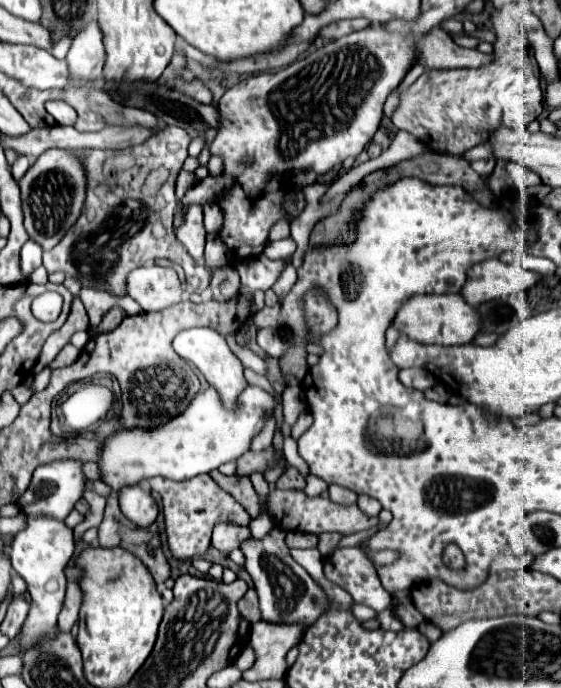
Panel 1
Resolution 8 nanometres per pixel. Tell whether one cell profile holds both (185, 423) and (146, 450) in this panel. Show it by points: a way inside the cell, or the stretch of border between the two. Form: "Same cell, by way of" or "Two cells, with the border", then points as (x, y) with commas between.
Same cell, by way of (165, 434)

